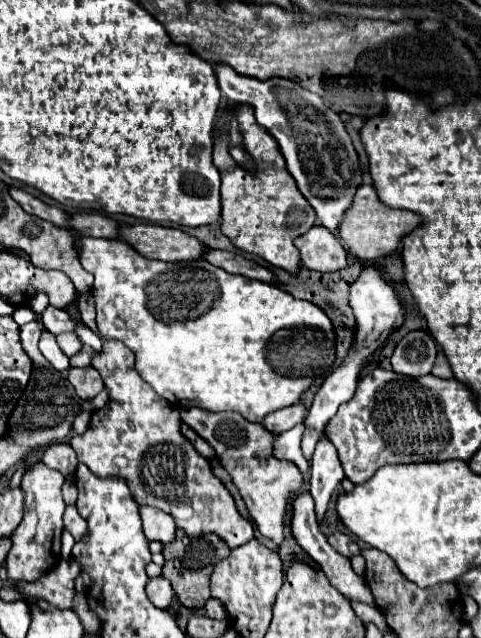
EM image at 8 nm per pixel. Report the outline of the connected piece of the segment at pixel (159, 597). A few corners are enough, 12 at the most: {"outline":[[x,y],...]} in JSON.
{"outline":[[165,577],[149,579],[147,597],[155,607],[169,607],[173,589]]}

